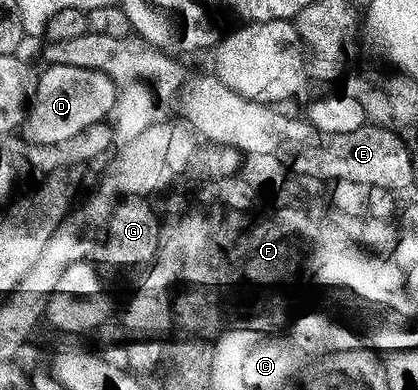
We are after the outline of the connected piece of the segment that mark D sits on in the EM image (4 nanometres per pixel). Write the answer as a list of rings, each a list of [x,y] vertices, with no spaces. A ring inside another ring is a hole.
[[[46,65],[43,70],[43,73],[39,72],[37,74],[36,84],[32,90],[32,100],[29,102],[26,116],[23,117],[20,126],[20,133],[23,133],[23,135],[27,137],[27,142],[29,142],[30,145],[60,145],[68,143],[73,137],[80,135],[88,127],[101,125],[109,118],[113,103],[116,101],[119,86],[108,75],[104,75],[100,71],[89,69],[88,67],[68,67],[67,65]]]

